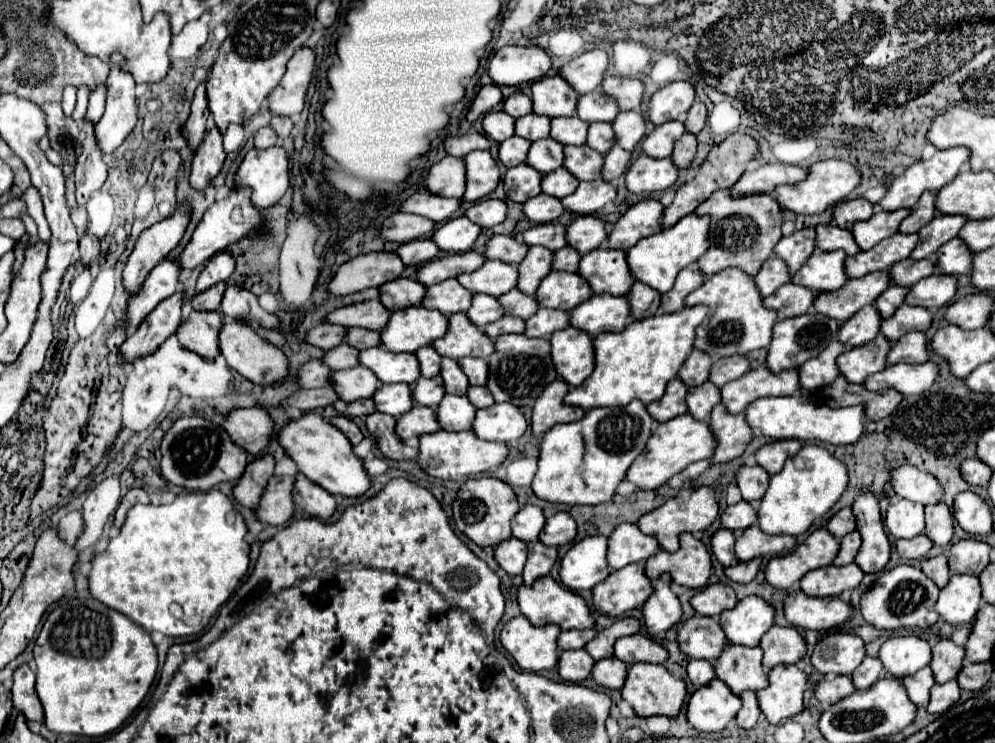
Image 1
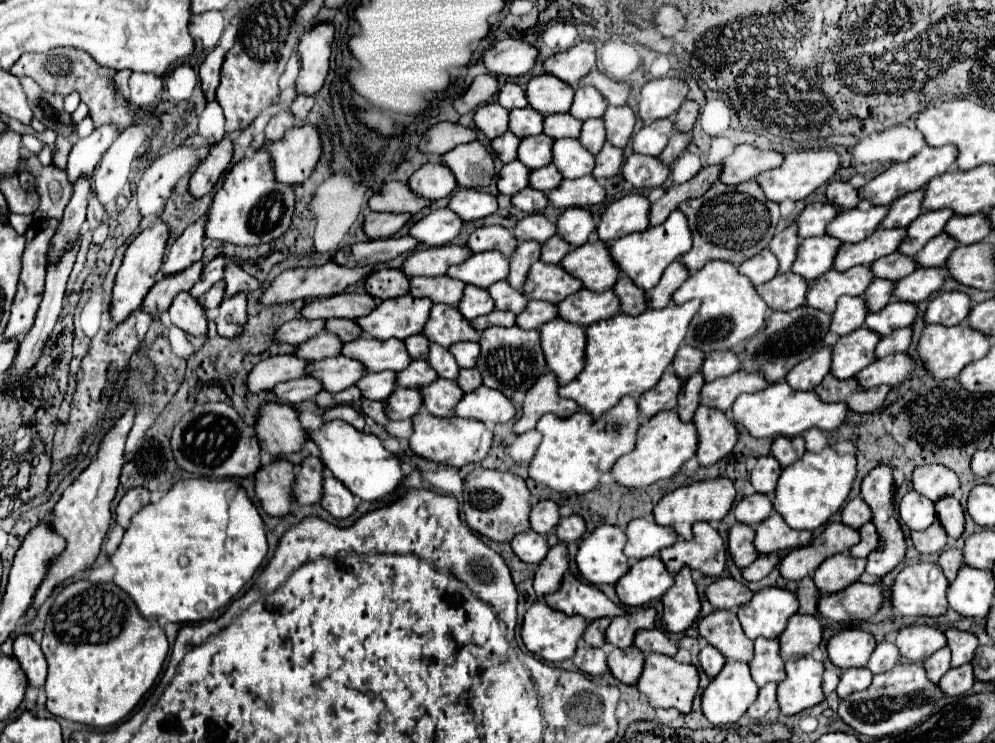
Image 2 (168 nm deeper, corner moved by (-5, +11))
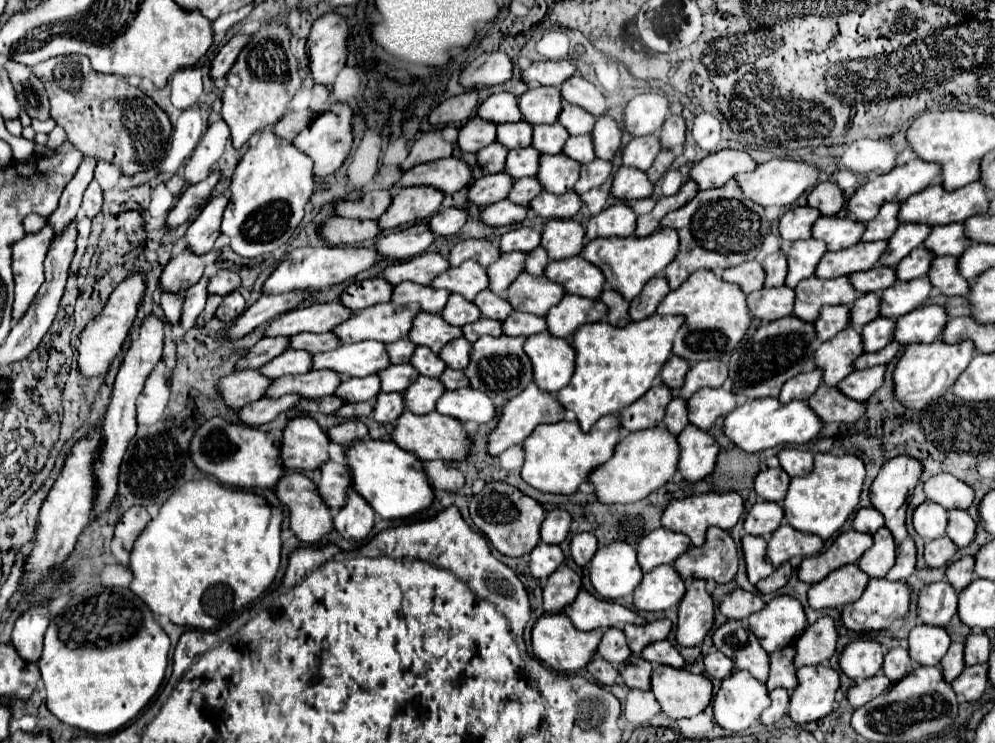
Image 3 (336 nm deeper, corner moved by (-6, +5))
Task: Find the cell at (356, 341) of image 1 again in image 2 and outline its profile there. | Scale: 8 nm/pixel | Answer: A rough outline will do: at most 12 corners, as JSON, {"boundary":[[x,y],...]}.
{"boundary":[[349,318],[327,320],[327,332],[343,342],[363,336],[361,326]]}

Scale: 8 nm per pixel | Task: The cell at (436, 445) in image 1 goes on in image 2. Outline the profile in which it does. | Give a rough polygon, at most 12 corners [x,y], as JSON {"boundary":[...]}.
{"boundary":[[413,416],[411,450],[461,468],[493,446],[483,422]]}

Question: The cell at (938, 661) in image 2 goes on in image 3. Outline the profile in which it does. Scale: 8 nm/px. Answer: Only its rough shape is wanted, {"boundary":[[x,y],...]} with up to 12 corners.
{"boundary":[[952,642],[942,658],[944,680],[964,670],[964,642]]}

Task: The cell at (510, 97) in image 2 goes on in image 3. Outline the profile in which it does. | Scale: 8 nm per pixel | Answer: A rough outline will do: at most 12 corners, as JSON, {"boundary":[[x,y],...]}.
{"boundary":[[508,92],[492,94],[478,116],[494,124],[520,122],[518,100]]}

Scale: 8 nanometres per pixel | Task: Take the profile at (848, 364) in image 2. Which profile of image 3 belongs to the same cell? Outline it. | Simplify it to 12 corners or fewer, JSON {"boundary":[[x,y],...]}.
{"boundary":[[852,328],[822,342],[814,364],[826,386],[836,386],[864,354]]}

